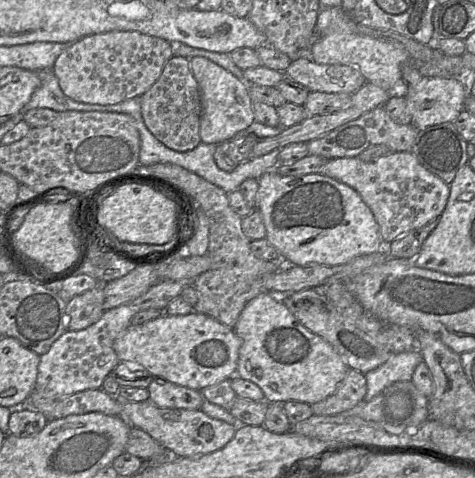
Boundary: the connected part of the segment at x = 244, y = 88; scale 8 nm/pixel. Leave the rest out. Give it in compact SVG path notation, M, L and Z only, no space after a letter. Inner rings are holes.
M190 58L191 71L198 82L201 99L200 138L205 144L219 144L255 122L250 85L207 58Z

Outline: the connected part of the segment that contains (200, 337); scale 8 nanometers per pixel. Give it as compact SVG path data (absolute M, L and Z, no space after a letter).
M192 311L187 315L164 312L141 325L129 325L114 341L120 362L131 362L177 385L201 391L236 375L241 341L234 330L210 316Z

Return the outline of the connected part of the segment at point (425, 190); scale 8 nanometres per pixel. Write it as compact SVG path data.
M411 151L391 152L371 162L363 162L357 157L329 159L321 174L351 187L360 195L379 225L382 240L388 243L434 219L439 219L450 194L450 186L426 169Z

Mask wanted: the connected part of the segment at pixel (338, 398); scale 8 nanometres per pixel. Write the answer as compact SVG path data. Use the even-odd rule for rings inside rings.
M348 369L344 379L335 392L326 399L310 405L315 416L333 416L341 414L359 404L367 391L365 375Z

